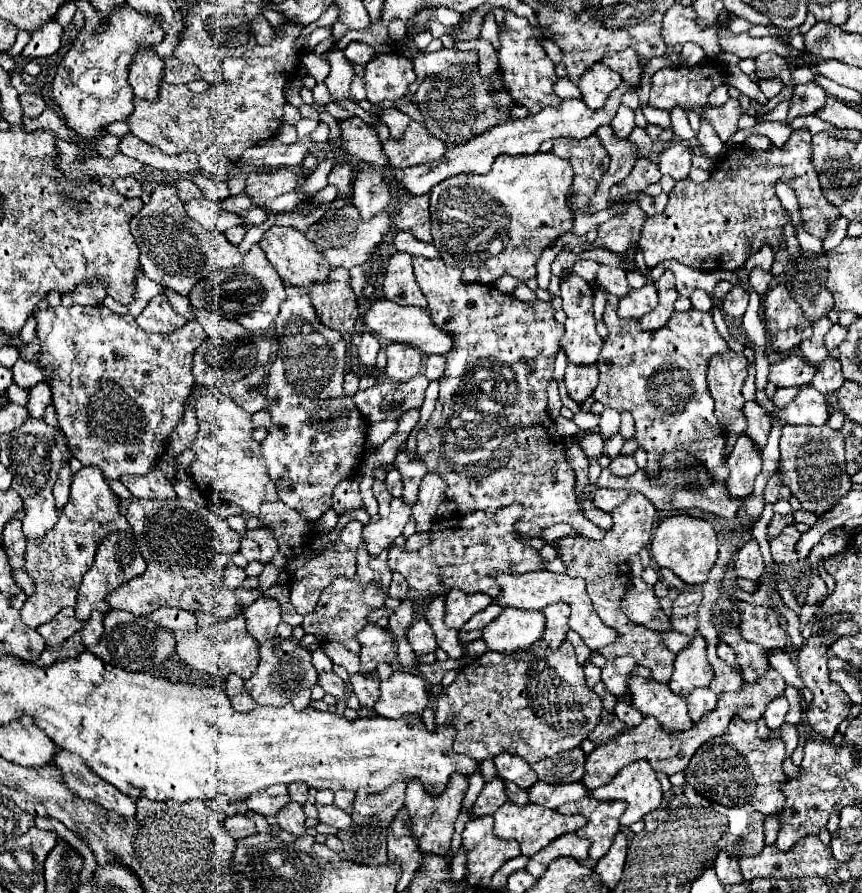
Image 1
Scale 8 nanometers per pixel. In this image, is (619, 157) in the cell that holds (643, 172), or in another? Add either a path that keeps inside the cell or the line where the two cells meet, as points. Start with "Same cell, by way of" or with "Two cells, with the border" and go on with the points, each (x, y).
Two cells, with the border (609, 206), (608, 199), (611, 188), (628, 177), (635, 164), (642, 157)

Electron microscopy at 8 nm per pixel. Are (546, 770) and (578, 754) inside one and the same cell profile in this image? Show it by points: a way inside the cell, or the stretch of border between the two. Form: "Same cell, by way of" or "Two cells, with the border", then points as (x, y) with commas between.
Same cell, by way of (560, 764)

